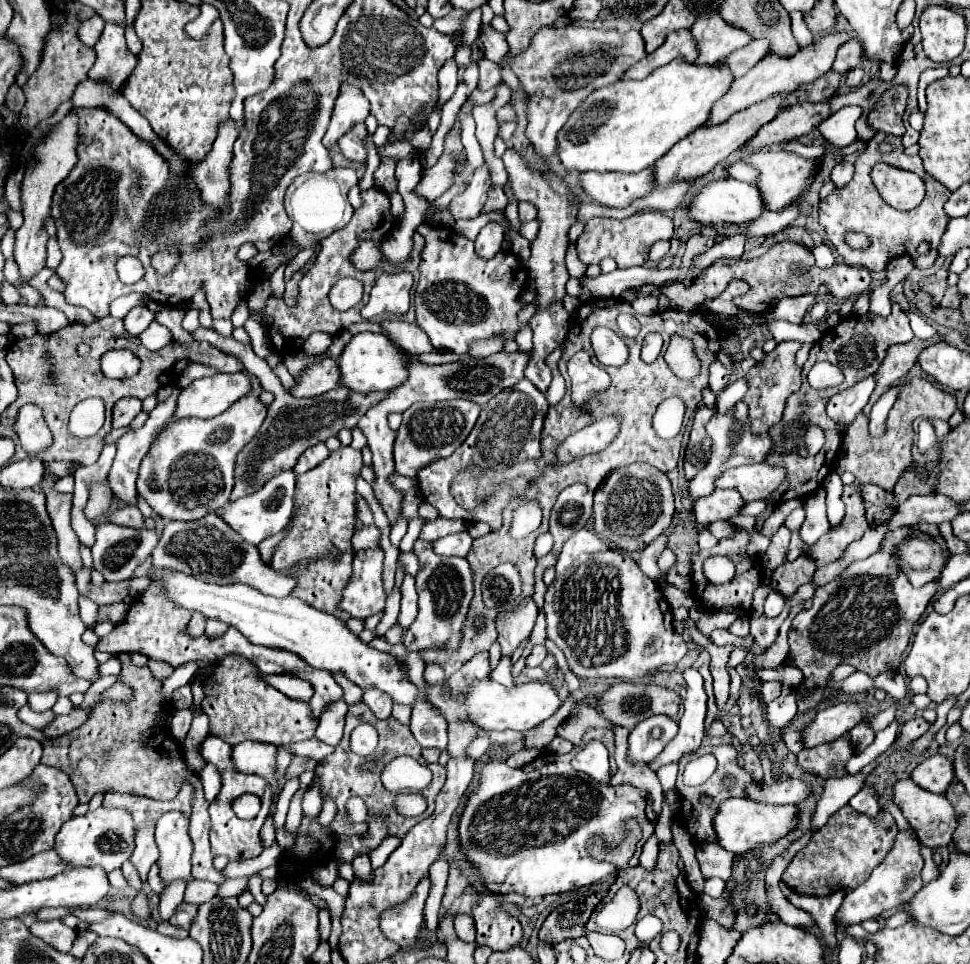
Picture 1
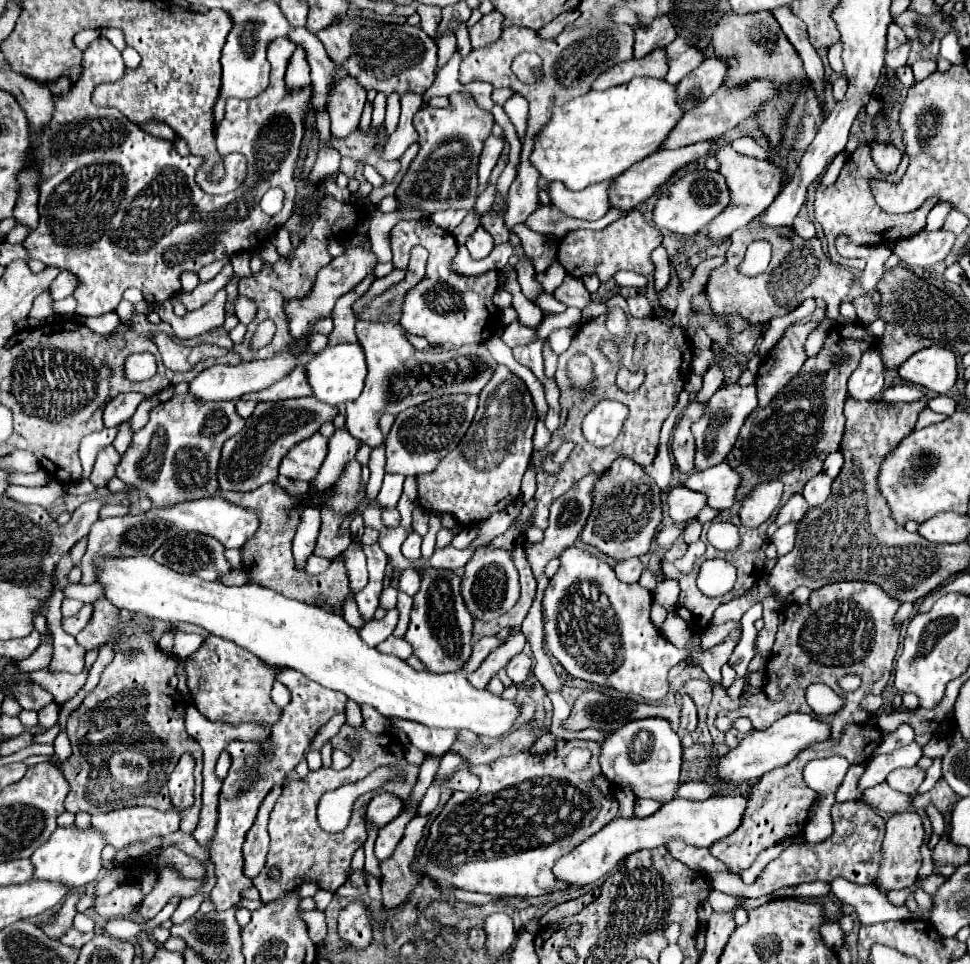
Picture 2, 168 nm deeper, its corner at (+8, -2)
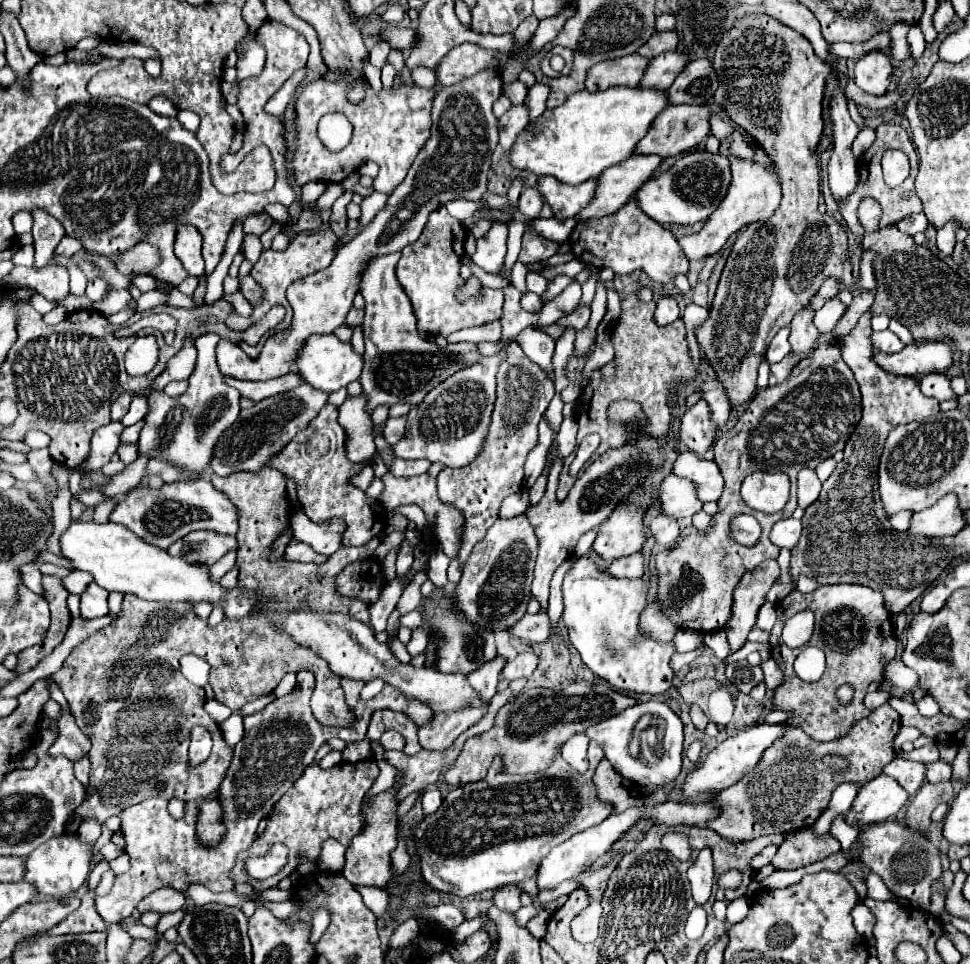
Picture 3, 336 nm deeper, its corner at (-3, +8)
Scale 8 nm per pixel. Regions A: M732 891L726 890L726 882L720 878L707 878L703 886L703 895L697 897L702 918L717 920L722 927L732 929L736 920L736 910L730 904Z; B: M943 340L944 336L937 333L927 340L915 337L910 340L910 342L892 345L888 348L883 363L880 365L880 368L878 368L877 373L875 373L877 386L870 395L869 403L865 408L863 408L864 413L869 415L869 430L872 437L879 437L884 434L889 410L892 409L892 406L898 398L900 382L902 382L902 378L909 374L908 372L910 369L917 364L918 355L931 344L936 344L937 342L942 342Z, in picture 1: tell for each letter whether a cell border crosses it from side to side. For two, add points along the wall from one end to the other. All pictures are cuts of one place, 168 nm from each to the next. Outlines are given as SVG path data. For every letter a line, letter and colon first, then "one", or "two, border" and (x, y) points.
A: two, border (725, 888), (717, 898), (706, 894), (703, 895)
B: two, border (898, 385), (893, 384), (870, 407), (869, 414)

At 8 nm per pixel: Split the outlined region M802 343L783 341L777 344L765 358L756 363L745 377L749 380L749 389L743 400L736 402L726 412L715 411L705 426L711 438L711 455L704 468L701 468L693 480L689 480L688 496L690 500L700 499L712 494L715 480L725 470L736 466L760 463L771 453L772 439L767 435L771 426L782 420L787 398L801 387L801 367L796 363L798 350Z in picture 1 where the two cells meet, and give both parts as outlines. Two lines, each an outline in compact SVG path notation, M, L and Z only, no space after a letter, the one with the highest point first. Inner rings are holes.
M798 341L780 342L761 362L756 363L744 375L749 380L749 389L743 402L748 405L749 425L756 435L767 435L771 426L782 420L787 398L801 387L801 367L796 363L800 347L802 343Z
M743 400L736 402L726 412L715 411L712 419L705 426L708 437L711 438L711 455L704 468L701 468L693 480L689 480L688 496L690 500L700 499L712 494L715 489L715 480L725 470L736 466L760 463L771 453L772 439L768 435L756 435L749 425L749 409Z

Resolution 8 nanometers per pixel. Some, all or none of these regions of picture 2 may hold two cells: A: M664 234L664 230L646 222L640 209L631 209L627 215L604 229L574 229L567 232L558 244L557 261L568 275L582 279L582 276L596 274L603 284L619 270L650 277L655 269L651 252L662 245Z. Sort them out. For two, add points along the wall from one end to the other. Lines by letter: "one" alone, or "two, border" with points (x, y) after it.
A: one

